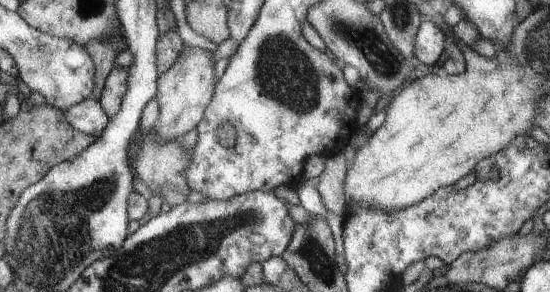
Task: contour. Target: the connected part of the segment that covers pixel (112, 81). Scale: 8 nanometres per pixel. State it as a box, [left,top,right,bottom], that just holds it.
[97,66,128,119]

